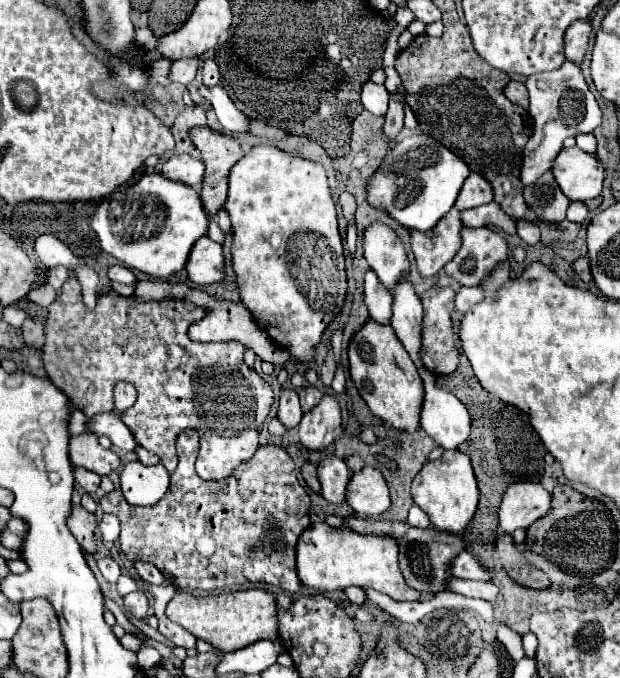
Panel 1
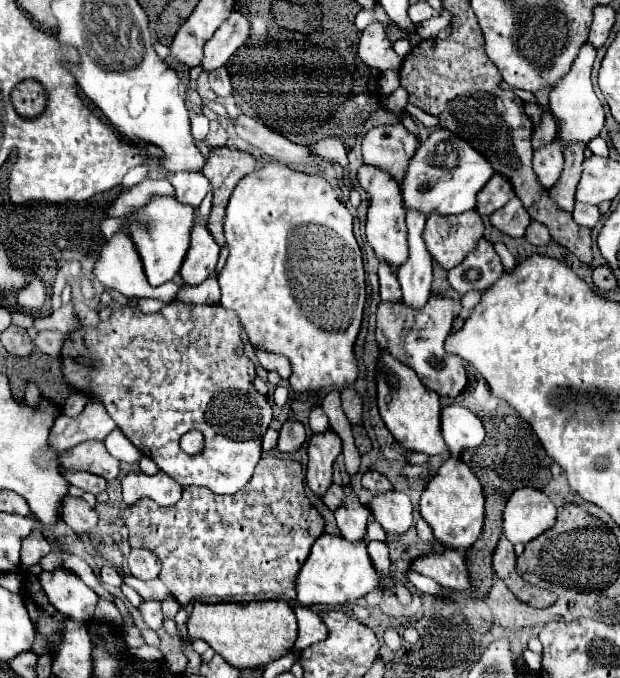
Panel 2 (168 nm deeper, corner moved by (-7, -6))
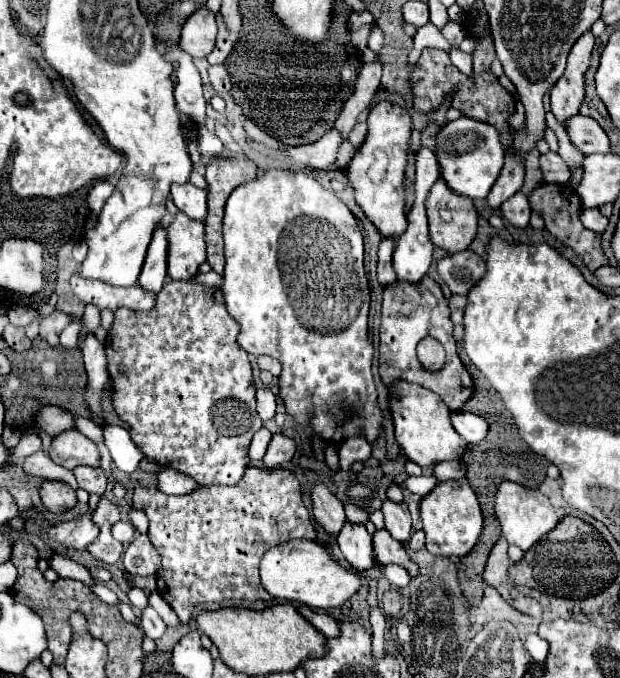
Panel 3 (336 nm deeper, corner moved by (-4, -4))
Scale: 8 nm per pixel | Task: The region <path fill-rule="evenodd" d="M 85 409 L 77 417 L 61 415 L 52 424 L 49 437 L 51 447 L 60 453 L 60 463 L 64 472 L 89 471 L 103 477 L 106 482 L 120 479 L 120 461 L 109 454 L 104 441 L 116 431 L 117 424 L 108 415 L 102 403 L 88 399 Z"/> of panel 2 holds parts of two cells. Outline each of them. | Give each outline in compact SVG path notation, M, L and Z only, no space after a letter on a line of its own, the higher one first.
M88 399L86 404L77 417L62 414L52 424L49 443L58 453L69 452L70 448L85 441L104 442L118 428L102 403Z
M92 440L77 444L76 447L70 448L69 452L60 453L60 463L64 472L89 471L103 477L106 482L120 479L121 462L109 454L102 441Z

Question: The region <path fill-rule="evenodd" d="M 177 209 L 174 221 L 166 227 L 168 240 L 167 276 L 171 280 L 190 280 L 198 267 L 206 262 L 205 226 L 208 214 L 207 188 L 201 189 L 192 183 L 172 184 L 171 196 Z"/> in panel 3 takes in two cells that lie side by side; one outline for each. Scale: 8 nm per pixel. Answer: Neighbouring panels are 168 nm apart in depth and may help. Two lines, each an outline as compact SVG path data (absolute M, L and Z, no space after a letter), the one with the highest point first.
M192 183L172 184L171 196L178 210L190 219L204 222L208 214L207 188L201 189Z
M181 211L176 212L174 221L166 227L168 240L167 276L171 280L190 280L198 272L198 267L206 262L204 222L190 219Z

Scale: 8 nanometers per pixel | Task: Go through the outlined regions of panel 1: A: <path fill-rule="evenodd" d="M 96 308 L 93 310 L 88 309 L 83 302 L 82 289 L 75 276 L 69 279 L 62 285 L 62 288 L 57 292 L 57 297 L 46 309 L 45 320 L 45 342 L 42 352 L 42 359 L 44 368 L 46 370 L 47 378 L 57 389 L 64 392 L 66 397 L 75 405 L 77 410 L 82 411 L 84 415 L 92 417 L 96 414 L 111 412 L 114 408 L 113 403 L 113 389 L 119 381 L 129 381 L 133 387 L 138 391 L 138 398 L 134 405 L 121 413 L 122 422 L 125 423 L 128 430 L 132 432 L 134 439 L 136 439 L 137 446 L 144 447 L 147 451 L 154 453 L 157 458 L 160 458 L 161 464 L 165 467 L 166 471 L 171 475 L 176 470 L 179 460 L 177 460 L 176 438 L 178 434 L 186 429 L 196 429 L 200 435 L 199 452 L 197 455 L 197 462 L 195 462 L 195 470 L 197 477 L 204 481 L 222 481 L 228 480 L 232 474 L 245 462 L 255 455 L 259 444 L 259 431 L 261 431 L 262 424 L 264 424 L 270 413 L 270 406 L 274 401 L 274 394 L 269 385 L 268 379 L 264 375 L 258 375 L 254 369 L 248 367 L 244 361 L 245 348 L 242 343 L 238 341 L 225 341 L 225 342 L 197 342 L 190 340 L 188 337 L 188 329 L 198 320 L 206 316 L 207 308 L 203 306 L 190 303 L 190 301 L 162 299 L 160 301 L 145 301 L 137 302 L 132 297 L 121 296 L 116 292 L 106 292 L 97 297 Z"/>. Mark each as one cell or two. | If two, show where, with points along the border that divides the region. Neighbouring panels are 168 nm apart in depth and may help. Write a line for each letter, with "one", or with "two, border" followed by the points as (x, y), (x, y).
A: one

